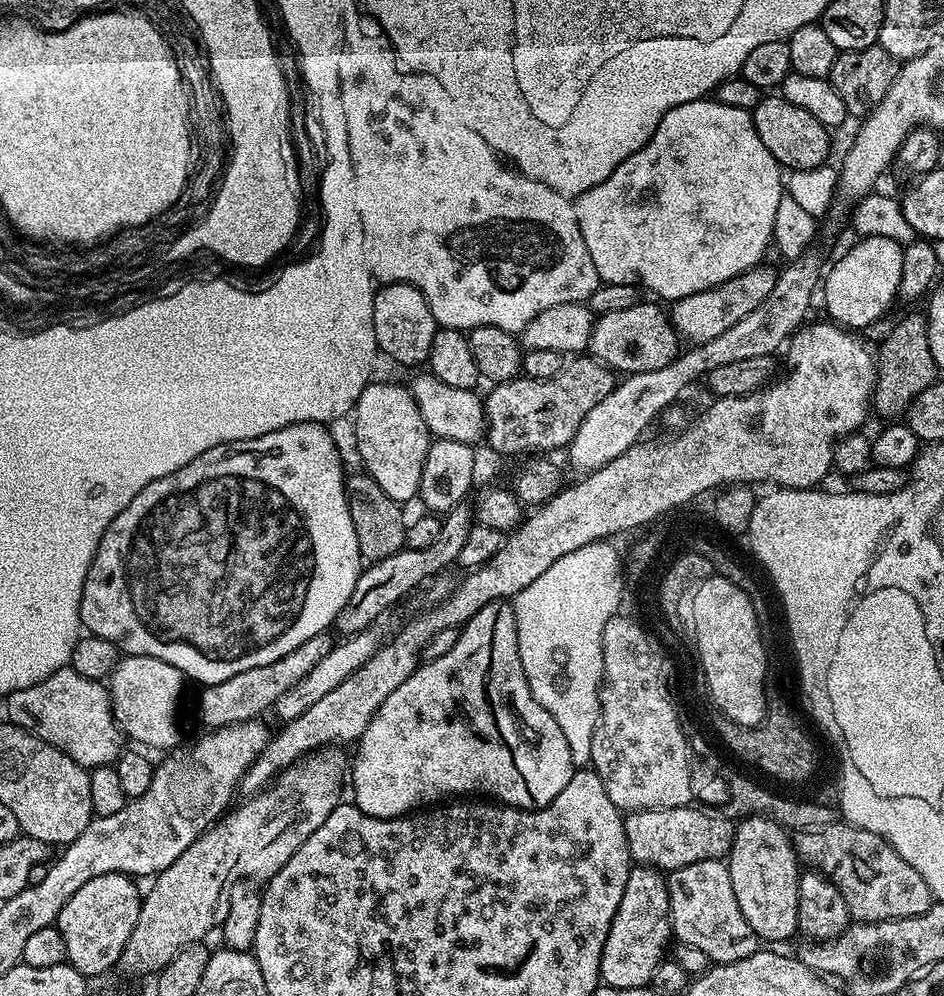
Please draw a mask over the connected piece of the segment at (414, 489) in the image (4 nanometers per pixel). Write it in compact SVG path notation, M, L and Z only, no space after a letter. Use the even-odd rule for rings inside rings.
M365 384L360 395L356 397L354 417L356 416L356 452L360 455L363 471L390 494L397 502L417 499L422 478L422 466L426 462L426 454L430 443L430 433L418 406L414 402L411 391L400 384Z

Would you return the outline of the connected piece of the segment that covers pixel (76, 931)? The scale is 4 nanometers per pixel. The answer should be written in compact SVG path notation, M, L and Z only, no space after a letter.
M120 872L102 874L93 880L86 882L84 886L66 904L58 914L55 927L60 929L62 938L66 942L67 963L77 968L86 978L100 976L103 972L115 969L120 962L120 955L138 922L141 889L136 889L137 881L130 875Z

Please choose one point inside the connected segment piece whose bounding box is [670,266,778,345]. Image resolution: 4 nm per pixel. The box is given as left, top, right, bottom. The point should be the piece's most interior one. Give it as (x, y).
(700, 317)

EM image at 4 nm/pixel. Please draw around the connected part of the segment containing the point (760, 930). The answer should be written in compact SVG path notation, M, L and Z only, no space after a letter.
M749 816L741 819L736 824L736 833L734 834L734 842L731 850L728 851L726 863L730 870L730 883L734 886L734 898L738 898L738 910L742 910L742 918L746 918L746 922L750 922L750 930L754 930L754 934L761 941L764 940L788 940L792 935L797 935L798 929L796 923L798 922L798 882L800 881L800 874L802 871L801 861L796 855L794 847L794 840L791 835L781 825L774 820L769 820L766 816Z

